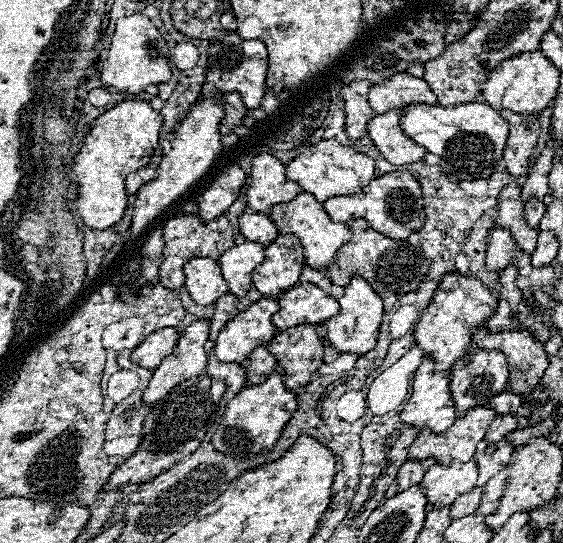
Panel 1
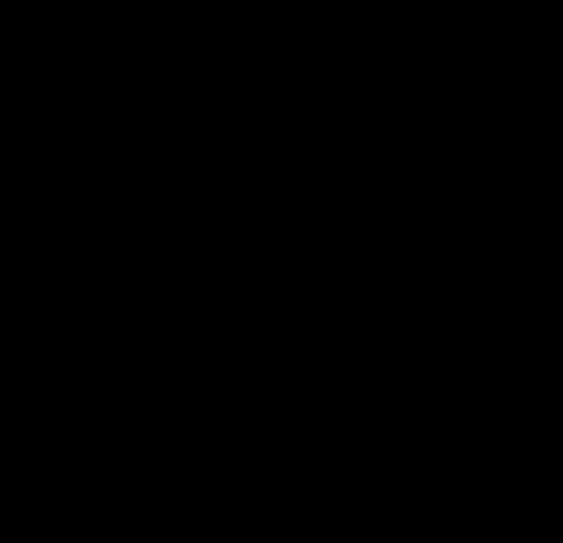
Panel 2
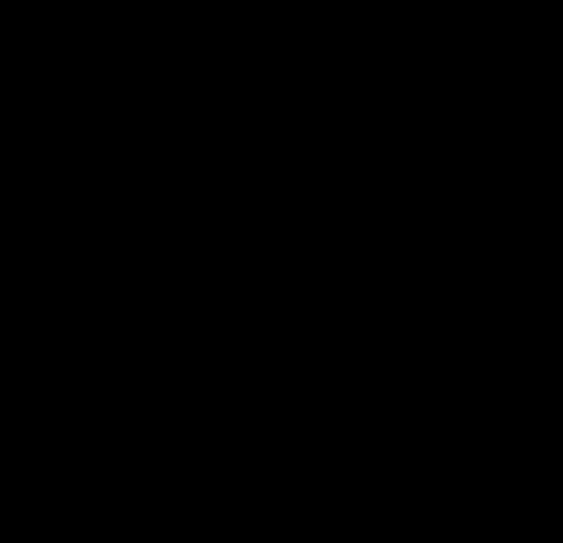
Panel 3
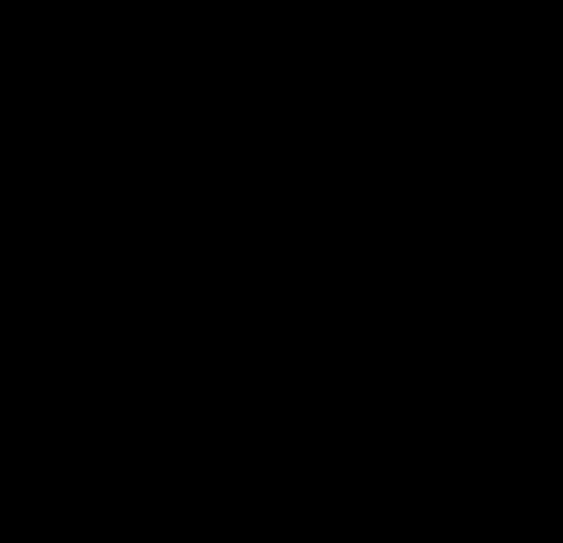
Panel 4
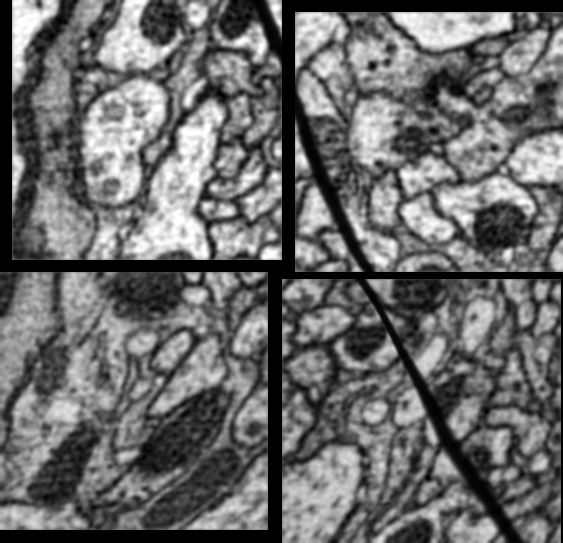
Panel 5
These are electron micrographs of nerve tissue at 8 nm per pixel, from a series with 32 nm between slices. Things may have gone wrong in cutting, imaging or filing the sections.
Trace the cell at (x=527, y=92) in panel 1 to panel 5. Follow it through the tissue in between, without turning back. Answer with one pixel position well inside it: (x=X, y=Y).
(x=544, y=160)

